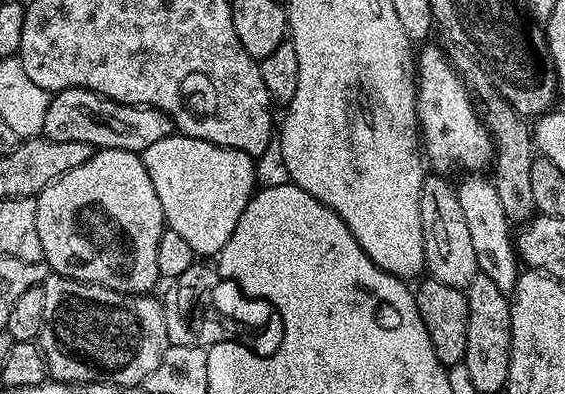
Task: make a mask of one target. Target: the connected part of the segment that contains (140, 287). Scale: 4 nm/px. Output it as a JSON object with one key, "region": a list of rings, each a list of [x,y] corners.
{"region":[[[97,150],[79,168],[71,168],[36,195],[39,241],[43,243],[43,261],[50,271],[64,278],[106,286],[120,294],[148,295],[161,278],[157,249],[163,232],[167,229],[163,204],[155,196],[155,184],[147,176],[147,168],[140,154],[126,150]]]}

